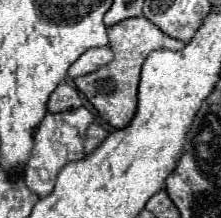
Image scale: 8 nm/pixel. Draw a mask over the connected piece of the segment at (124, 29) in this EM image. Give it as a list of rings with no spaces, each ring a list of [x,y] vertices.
[[[145,17],[125,19],[125,21],[109,27],[107,35],[109,35],[109,47],[113,49],[115,59],[109,65],[97,69],[91,75],[77,77],[75,85],[91,101],[91,105],[99,111],[99,115],[103,117],[105,123],[109,123],[113,129],[123,129],[123,127],[127,127],[131,123],[131,119],[135,117],[135,111],[137,111],[139,73],[141,73],[141,65],[147,59],[147,55],[151,51],[157,51],[157,49],[179,51],[179,49],[185,47],[185,43],[165,35],[159,27],[155,27]]]

